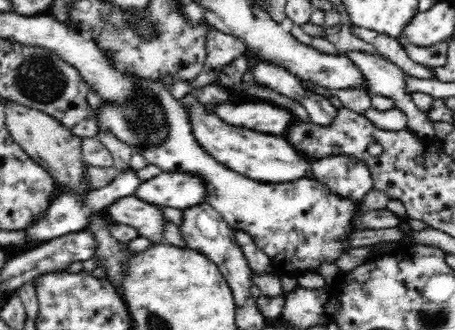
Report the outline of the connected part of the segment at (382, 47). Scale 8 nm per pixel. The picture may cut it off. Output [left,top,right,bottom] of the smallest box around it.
[351,24,435,79]

